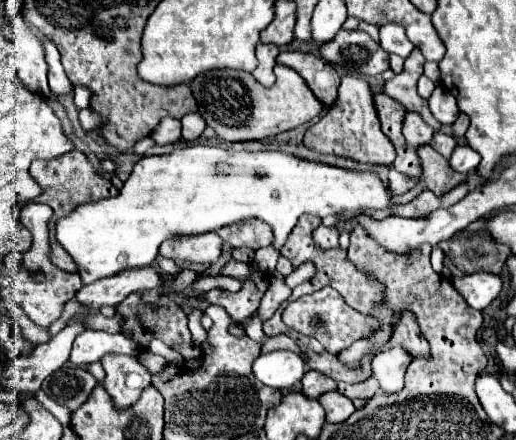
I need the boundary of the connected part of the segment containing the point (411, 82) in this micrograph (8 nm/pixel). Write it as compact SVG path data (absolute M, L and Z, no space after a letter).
M415 47L411 51L411 55L405 59L403 73L399 73L391 81L387 81L383 91L389 97L393 97L395 101L399 101L401 105L405 105L407 111L417 111L423 117L423 121L427 121L435 131L439 131L441 123L431 115L429 103L425 99L421 99L417 93L417 81L423 75L423 63L425 63L423 53Z

